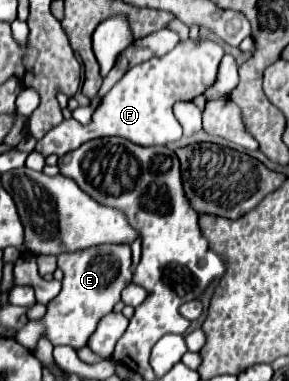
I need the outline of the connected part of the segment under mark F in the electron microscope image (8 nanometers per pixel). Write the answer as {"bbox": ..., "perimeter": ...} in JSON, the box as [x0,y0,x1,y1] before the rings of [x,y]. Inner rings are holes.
{"bbox":[35,41,223,157],"perimeter":[[[187,41],[159,59],[143,61],[141,65],[131,67],[121,77],[121,83],[101,99],[91,123],[81,125],[75,119],[67,119],[59,127],[49,131],[41,141],[37,141],[35,149],[45,157],[51,153],[61,157],[69,151],[75,151],[85,141],[111,135],[125,137],[137,145],[167,145],[171,141],[177,141],[183,131],[173,115],[173,103],[193,101],[197,95],[201,95],[215,81],[221,57],[223,49],[213,41]]]}

